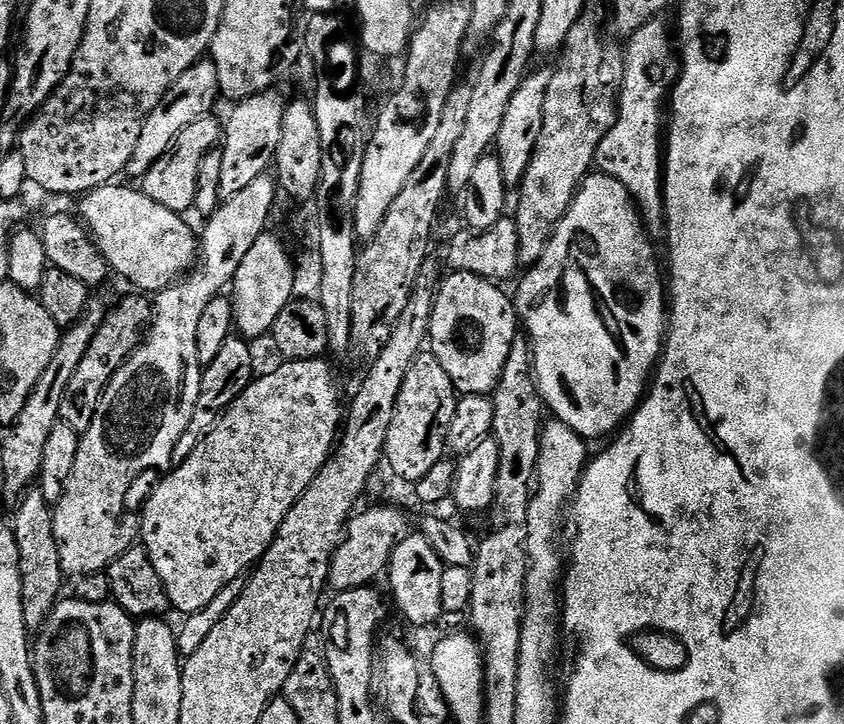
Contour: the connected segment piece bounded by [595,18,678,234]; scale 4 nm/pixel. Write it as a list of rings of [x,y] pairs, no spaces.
[[[663,19],[646,22],[623,45],[624,73],[620,83],[616,121],[596,151],[595,167],[603,175],[626,186],[649,233],[663,233],[666,217],[662,211],[662,113],[666,97],[678,75],[678,52],[668,41]]]

